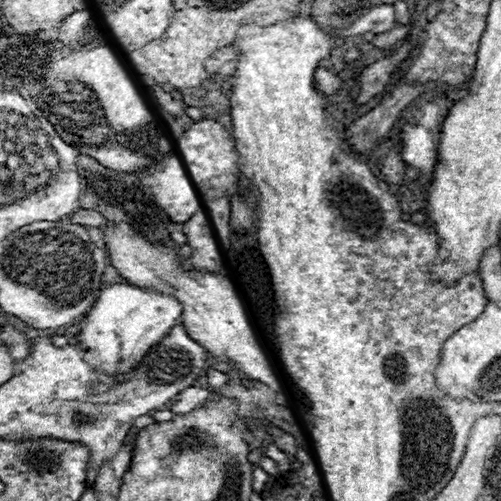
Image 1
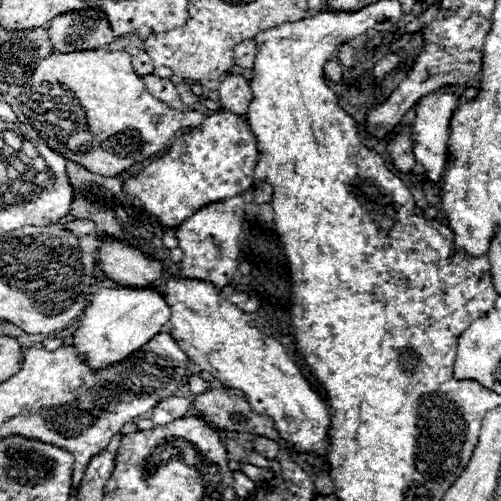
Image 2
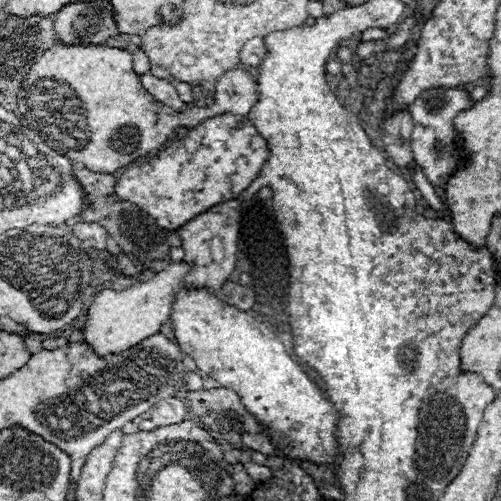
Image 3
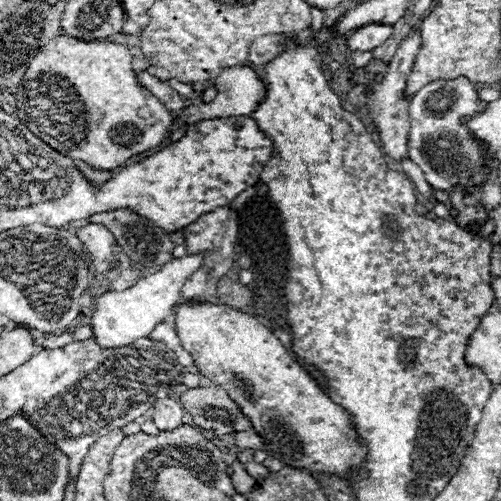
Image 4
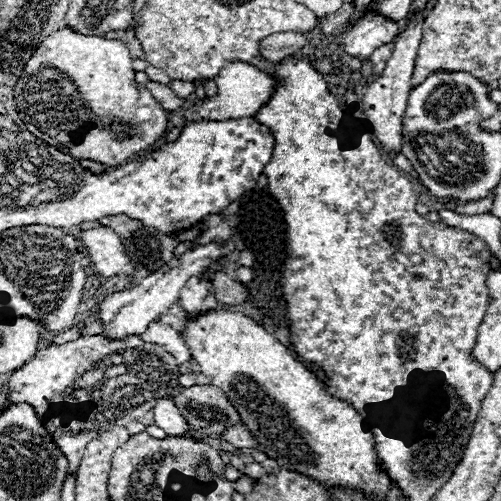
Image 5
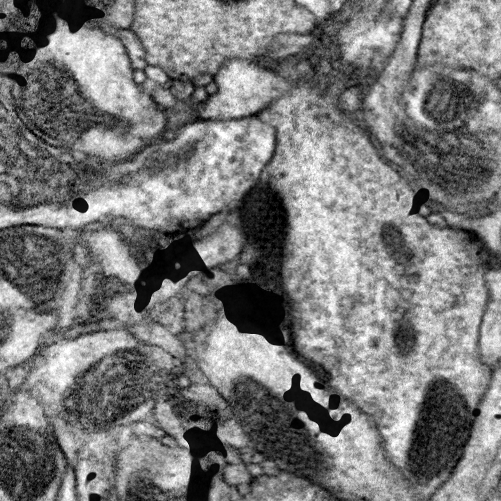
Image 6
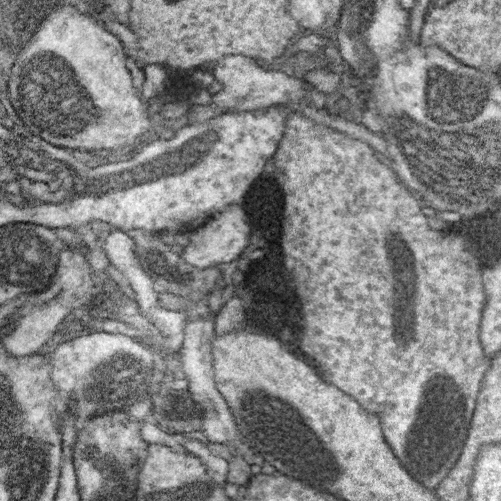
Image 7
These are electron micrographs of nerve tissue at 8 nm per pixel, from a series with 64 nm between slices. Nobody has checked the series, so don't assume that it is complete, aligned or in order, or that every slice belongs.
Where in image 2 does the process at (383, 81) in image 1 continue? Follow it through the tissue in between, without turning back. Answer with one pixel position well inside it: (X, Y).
(386, 66)

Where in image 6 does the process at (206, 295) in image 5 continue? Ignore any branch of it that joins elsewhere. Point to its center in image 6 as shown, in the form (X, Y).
(199, 312)

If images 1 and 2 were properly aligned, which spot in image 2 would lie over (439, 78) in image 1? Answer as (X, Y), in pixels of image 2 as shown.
(446, 75)

